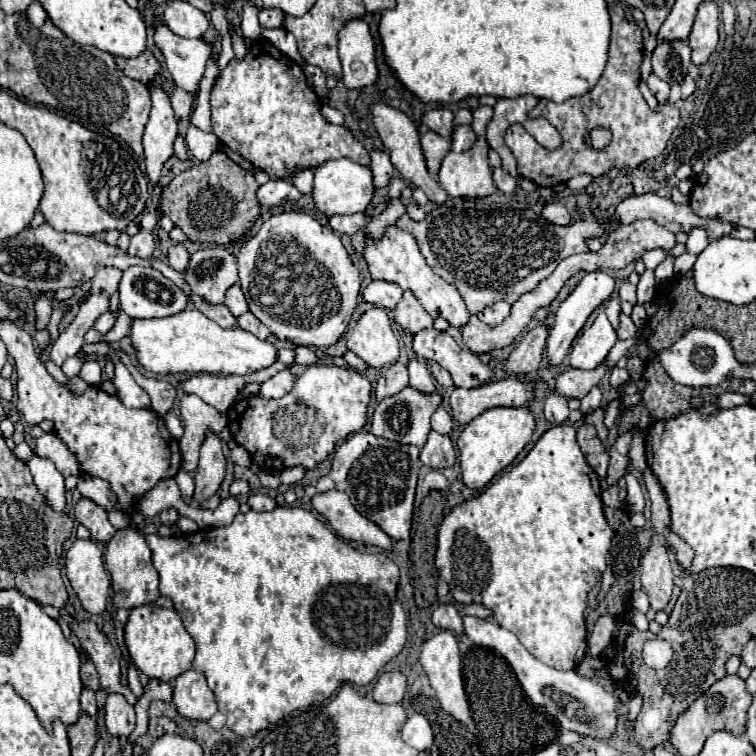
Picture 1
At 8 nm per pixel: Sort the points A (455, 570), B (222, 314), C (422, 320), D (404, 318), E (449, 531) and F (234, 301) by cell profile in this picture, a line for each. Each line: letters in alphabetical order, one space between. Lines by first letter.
A E
B
C D
F

